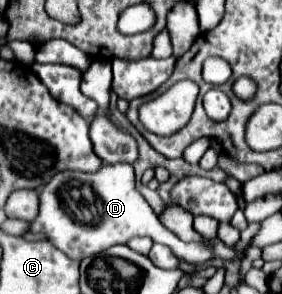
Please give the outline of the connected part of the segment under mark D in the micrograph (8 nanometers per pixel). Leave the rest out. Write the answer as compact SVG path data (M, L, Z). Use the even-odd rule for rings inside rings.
M107 164L101 172L57 172L45 190L39 194L39 214L31 222L31 234L45 234L47 240L65 252L71 260L81 262L85 256L97 254L115 244L127 244L135 236L149 236L153 242L165 244L185 262L203 264L213 258L213 252L197 242L181 242L169 232L153 208L135 188L135 174L131 164Z

